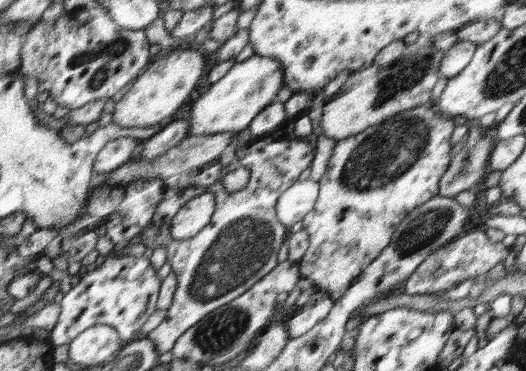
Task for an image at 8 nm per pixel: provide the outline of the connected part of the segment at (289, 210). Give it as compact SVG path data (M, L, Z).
M310 179L297 181L281 195L277 218L282 225L294 225L312 210L319 194L319 183Z

